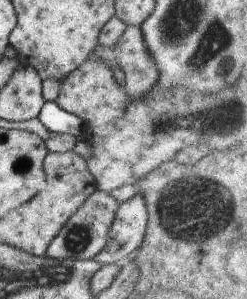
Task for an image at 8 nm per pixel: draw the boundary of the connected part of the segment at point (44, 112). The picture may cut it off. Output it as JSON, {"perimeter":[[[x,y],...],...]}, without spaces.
{"perimeter":[[[44,102],[37,116],[39,122],[53,133],[65,133],[80,140],[84,130],[79,117],[65,112],[56,102]]]}

